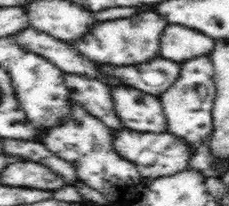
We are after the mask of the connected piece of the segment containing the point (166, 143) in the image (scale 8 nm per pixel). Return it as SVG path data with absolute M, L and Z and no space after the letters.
M124 128L120 131L113 130L113 146L120 158L126 159L136 168L142 177L162 177L174 175L182 170L190 170L192 149L186 142L167 132L144 134Z

